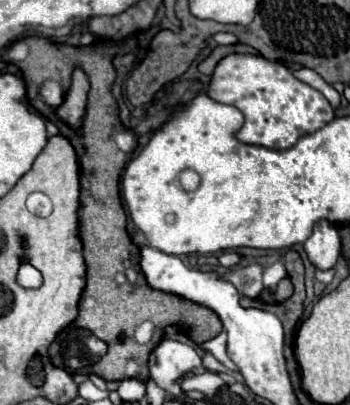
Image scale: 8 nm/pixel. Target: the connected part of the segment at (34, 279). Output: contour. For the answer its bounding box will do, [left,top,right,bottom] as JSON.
[18,260,42,288]

